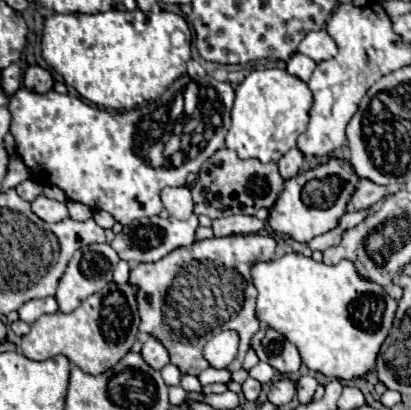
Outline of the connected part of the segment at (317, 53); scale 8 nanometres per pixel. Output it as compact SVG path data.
M316 30L316 32L310 32L300 42L298 52L310 56L316 62L322 62L322 60L334 58L336 52L338 52L338 48L336 48L336 42L332 40L332 36L326 30Z

